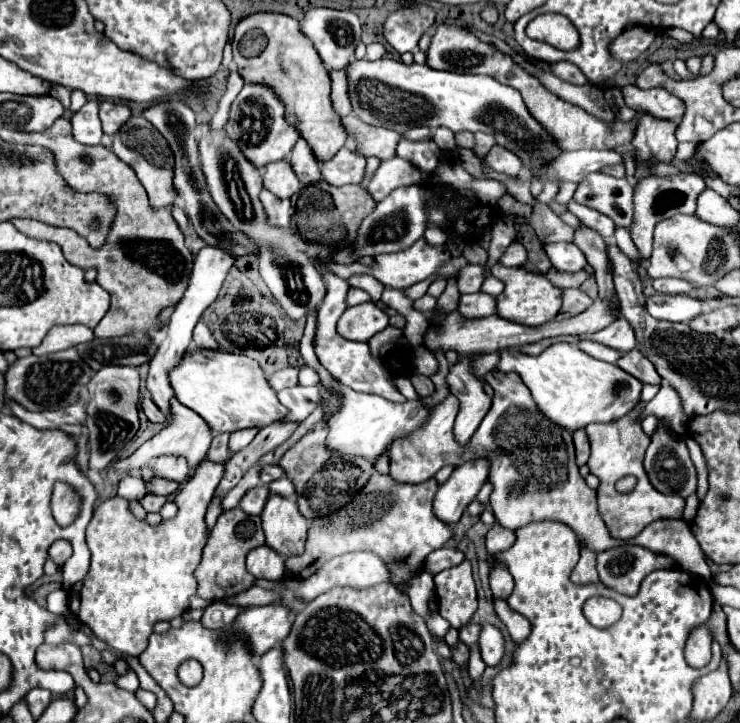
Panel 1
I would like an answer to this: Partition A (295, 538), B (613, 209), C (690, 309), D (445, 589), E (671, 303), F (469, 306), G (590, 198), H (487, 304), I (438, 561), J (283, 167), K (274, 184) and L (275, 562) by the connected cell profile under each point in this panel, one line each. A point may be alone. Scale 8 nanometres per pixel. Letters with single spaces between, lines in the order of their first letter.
A
B G
C E
D
F H
I
J K
L

